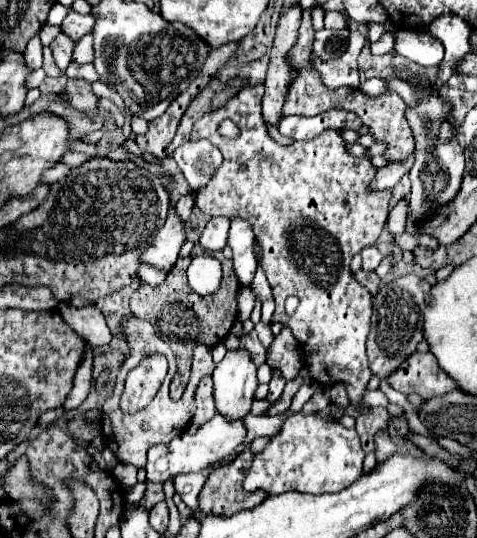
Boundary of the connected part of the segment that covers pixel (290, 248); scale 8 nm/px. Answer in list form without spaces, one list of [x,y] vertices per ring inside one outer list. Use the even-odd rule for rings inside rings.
[[[257,83],[257,85],[253,85],[253,87],[247,87],[247,89],[241,89],[241,93],[237,93],[237,97],[229,99],[229,105],[225,105],[225,109],[221,109],[221,113],[205,113],[205,115],[193,125],[191,139],[195,139],[195,141],[197,141],[197,139],[209,139],[209,141],[213,141],[213,143],[221,149],[221,153],[223,153],[223,165],[221,165],[221,169],[217,169],[217,173],[213,175],[213,181],[209,181],[209,185],[207,185],[205,189],[201,189],[201,193],[197,193],[197,207],[199,207],[203,213],[207,213],[207,215],[241,217],[241,219],[247,219],[247,221],[253,225],[255,237],[257,237],[257,241],[261,243],[261,267],[263,267],[263,271],[267,273],[267,281],[269,281],[269,285],[271,285],[271,289],[273,289],[273,297],[275,297],[275,303],[277,303],[277,309],[275,309],[275,313],[273,313],[271,325],[273,325],[273,323],[281,323],[283,327],[289,327],[289,329],[291,329],[291,333],[295,335],[295,339],[299,341],[299,345],[301,345],[301,349],[303,349],[305,367],[307,367],[307,371],[309,371],[309,375],[311,375],[313,381],[317,381],[317,383],[321,383],[321,385],[335,385],[335,383],[343,383],[343,385],[345,385],[349,403],[351,403],[355,409],[359,409],[355,429],[357,429],[357,433],[359,433],[359,437],[361,437],[363,451],[365,451],[365,453],[371,453],[371,451],[375,449],[375,447],[373,447],[373,435],[375,435],[377,431],[385,431],[385,429],[391,425],[391,419],[393,419],[393,417],[389,415],[389,411],[387,411],[385,407],[367,407],[367,405],[363,403],[363,395],[365,395],[365,391],[367,391],[367,383],[369,383],[369,379],[371,379],[371,375],[373,375],[371,369],[369,369],[369,363],[367,363],[367,353],[365,353],[365,339],[367,339],[367,335],[369,335],[371,313],[373,313],[373,297],[371,297],[371,293],[369,293],[365,287],[361,287],[361,285],[353,279],[353,273],[351,273],[351,269],[349,269],[349,261],[351,261],[351,257],[353,257],[355,253],[359,253],[359,251],[361,251],[363,247],[367,247],[367,245],[373,245],[375,239],[379,237],[381,229],[383,229],[385,223],[387,223],[387,213],[389,213],[389,203],[391,203],[391,191],[385,191],[385,193],[365,193],[365,187],[367,187],[369,181],[373,179],[373,171],[375,171],[375,169],[371,167],[369,159],[349,155],[347,149],[345,149],[345,141],[341,139],[341,135],[339,135],[337,131],[325,131],[321,137],[315,137],[313,141],[303,141],[303,143],[295,141],[295,143],[289,145],[289,147],[283,147],[283,145],[279,145],[277,141],[273,141],[273,139],[269,137],[267,125],[265,125],[265,121],[263,121],[263,117],[261,117],[261,97],[263,97],[263,91],[265,91],[265,87],[263,87],[261,83]],[[223,119],[231,119],[231,121],[239,127],[239,135],[237,135],[235,139],[225,139],[225,137],[219,135],[217,127],[221,125]],[[291,295],[299,297],[299,305],[297,305],[297,309],[295,309],[293,315],[287,315],[287,313],[285,313],[285,299],[291,297]]]

